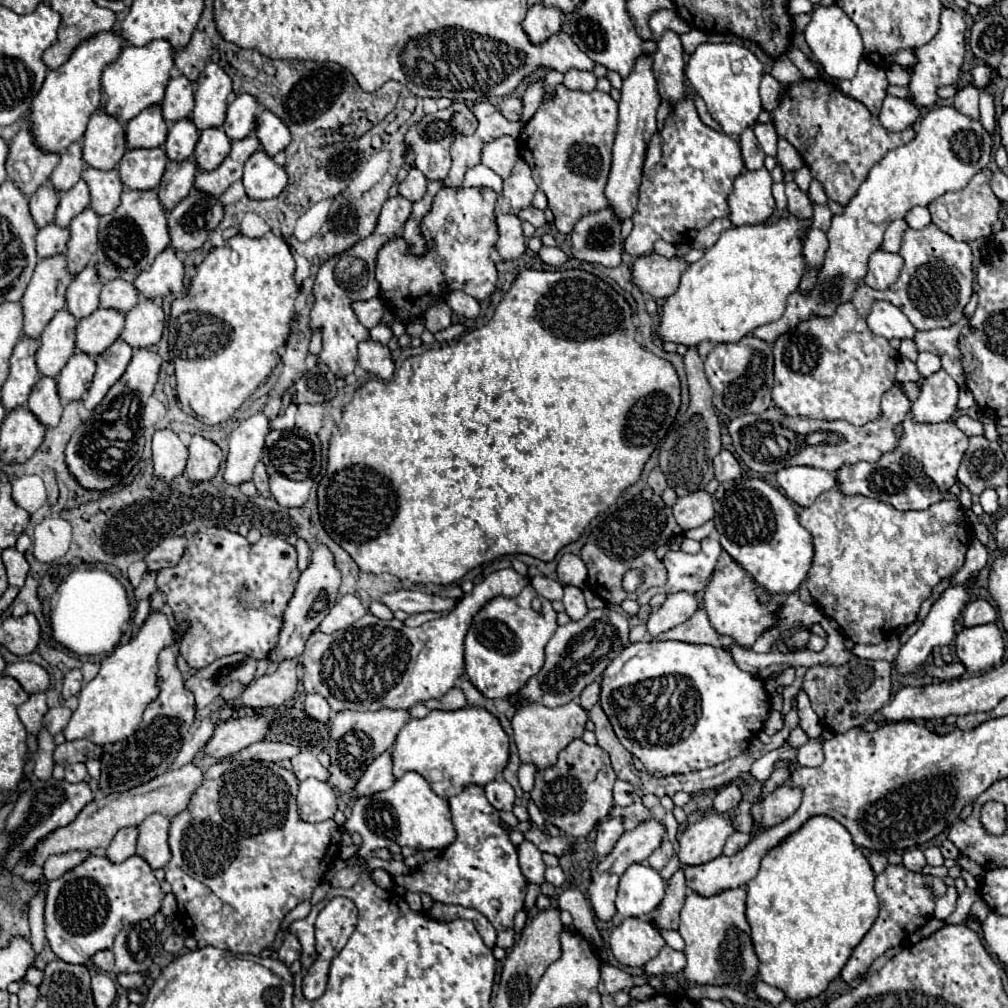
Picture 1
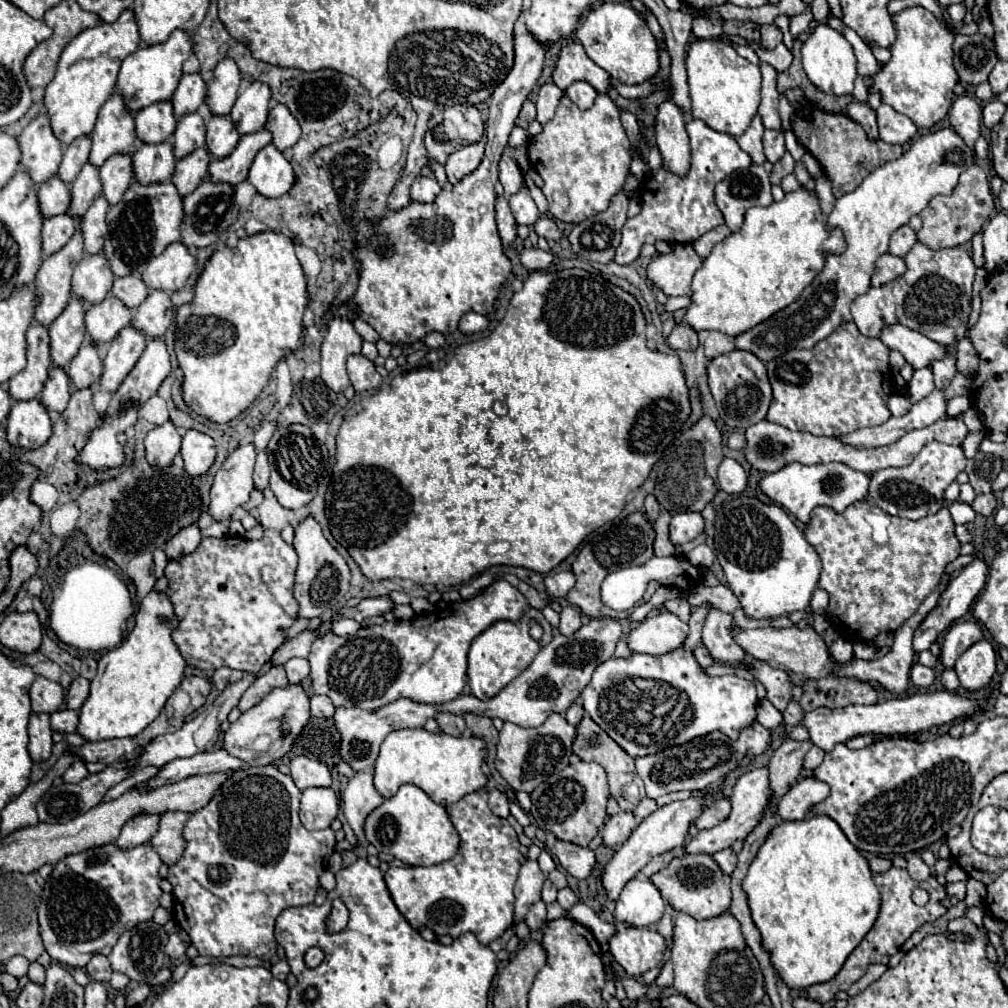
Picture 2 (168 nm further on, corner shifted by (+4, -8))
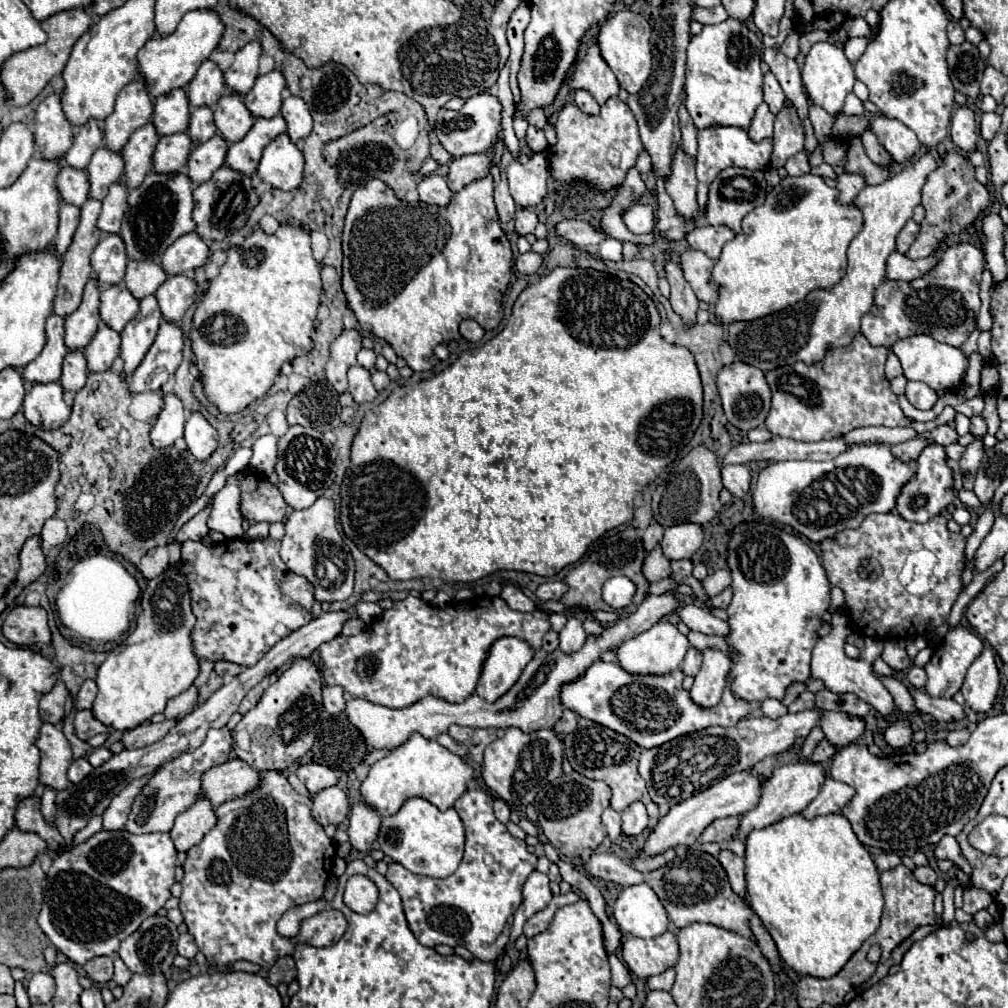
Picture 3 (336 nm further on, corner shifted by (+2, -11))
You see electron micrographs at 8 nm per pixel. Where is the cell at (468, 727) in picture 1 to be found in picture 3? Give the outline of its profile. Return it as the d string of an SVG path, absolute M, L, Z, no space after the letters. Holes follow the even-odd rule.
M413 734L407 742L393 748L385 758L373 764L369 776L361 784L361 796L383 818L397 812L397 808L401 808L409 796L421 796L435 804L439 810L447 810L467 792L467 782L473 778L475 770L461 756L453 754L435 740Z

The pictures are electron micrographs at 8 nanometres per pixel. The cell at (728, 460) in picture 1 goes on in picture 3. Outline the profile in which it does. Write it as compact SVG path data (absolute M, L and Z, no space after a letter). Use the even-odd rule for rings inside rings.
M733 464L733 466L723 466L721 470L721 482L723 486L737 498L743 498L749 492L751 484L751 474L747 466Z

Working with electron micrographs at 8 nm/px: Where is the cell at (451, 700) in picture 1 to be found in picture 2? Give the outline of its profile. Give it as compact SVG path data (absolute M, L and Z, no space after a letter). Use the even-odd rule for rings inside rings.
M439 713L437 715L437 725L443 733L447 735L463 735L465 733L465 719L453 713Z

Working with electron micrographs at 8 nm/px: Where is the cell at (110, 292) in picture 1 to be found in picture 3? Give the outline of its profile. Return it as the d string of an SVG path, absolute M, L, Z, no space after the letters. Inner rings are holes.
M127 264L127 274L123 278L125 288L137 298L155 294L155 290L165 282L165 272L161 272L159 264Z

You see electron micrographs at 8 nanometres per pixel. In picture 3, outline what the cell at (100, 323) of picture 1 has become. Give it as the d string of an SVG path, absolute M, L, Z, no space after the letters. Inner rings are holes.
M123 284L101 288L99 316L109 328L121 332L125 324L133 316L137 316L137 312L139 312L139 300L135 300Z

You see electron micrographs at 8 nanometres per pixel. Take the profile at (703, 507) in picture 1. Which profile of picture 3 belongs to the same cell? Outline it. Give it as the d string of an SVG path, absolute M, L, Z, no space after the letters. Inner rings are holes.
M683 522L665 528L665 536L661 540L663 554L669 560L683 560L683 558L691 560L695 552L701 548L701 544L703 544L703 530L699 524L693 522Z

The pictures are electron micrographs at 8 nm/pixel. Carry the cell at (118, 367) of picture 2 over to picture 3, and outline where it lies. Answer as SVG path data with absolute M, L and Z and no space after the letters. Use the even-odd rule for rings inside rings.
M147 296L139 304L139 314L123 328L121 332L121 352L119 356L125 362L123 376L137 370L141 360L145 358L147 350L151 348L157 328L161 324L161 314L157 312L155 296Z

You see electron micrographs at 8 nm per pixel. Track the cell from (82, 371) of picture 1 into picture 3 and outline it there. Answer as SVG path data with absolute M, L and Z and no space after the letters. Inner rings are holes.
M101 324L93 340L85 346L83 354L87 360L89 372L105 372L111 368L113 360L119 356L119 332L113 332L109 326Z

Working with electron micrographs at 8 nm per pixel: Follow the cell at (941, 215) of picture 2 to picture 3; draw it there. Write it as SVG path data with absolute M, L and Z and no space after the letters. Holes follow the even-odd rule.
M947 150L943 154L941 168L937 168L935 172L929 174L923 190L925 190L925 200L921 204L925 208L925 220L921 222L917 240L905 254L911 260L927 258L945 242L947 236L967 232L983 216L983 212L987 210L987 206L991 202L989 190L983 184L979 184L975 178L975 166L971 164L971 160L967 156L959 154L957 150Z

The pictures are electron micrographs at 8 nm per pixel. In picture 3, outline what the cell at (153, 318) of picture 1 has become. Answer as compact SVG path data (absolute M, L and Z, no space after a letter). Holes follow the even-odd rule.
M169 276L155 292L163 322L179 322L195 302L195 282L187 276Z

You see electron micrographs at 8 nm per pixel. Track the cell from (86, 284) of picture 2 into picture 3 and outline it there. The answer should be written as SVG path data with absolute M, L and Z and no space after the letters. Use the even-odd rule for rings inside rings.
M103 236L91 254L91 268L97 274L99 286L119 284L125 276L125 266L127 266L127 256L125 256L125 246L121 244L121 238L119 236Z

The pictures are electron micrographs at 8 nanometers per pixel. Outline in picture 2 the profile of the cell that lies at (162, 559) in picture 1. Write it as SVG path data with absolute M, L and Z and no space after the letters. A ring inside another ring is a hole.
M189 525L187 529L181 529L175 537L171 537L171 541L167 541L165 545L165 553L169 559L179 559L185 553L191 553L197 549L201 537L199 537L199 525Z

